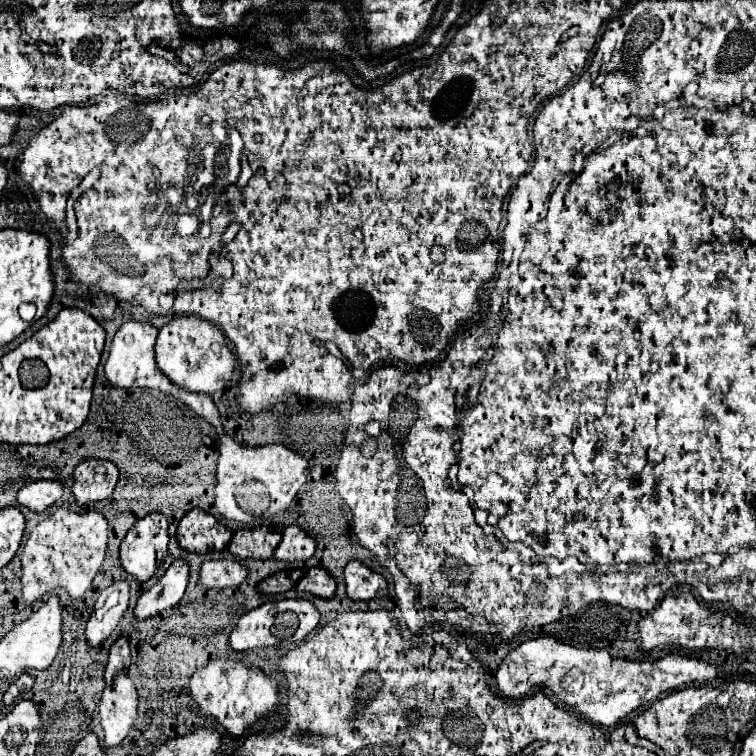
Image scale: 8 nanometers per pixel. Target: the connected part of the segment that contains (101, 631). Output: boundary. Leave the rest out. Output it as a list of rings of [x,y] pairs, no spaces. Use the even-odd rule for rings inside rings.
[[[118,582],[116,584],[118,590],[120,590],[120,598],[118,598],[118,604],[108,608],[104,612],[102,618],[96,618],[96,614],[90,616],[88,624],[86,624],[86,638],[88,638],[88,644],[90,646],[100,646],[110,634],[112,630],[116,628],[116,624],[120,622],[120,618],[124,616],[126,608],[128,608],[128,598],[130,598],[130,584],[128,582]]]

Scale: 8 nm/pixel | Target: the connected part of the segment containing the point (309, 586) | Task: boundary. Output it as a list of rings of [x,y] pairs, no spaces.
[[[310,568],[296,584],[296,590],[310,592],[320,598],[332,598],[336,594],[336,580],[324,568]]]

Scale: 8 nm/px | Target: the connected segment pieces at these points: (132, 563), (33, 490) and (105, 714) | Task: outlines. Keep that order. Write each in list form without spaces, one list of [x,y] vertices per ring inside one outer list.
[[[148,514],[140,518],[140,522],[128,530],[120,546],[122,568],[138,582],[150,580],[162,566],[168,542],[168,520],[162,514]]]
[[[40,480],[40,482],[32,482],[32,484],[26,484],[24,488],[20,488],[18,502],[34,512],[44,512],[46,508],[56,504],[62,498],[62,494],[64,494],[62,482]]]
[[[116,674],[114,684],[108,686],[100,700],[100,722],[104,728],[104,744],[118,746],[136,718],[138,694],[128,674]]]

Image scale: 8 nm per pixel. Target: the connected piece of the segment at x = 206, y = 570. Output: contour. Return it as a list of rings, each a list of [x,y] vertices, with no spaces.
[[[232,558],[208,560],[202,564],[200,570],[200,582],[212,590],[240,586],[246,580],[246,576],[248,576],[248,568]]]

